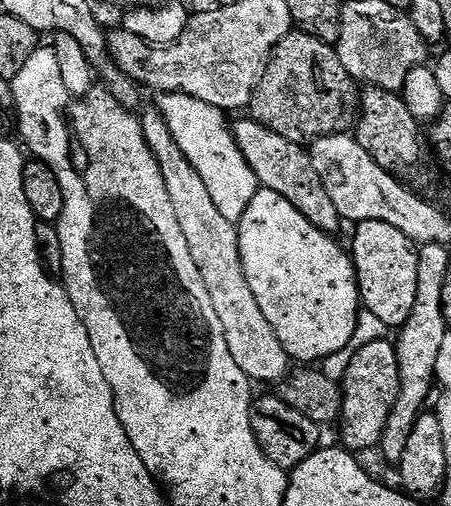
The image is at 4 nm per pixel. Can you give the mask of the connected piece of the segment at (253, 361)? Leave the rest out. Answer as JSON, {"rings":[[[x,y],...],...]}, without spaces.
{"rings":[[[149,108],[146,114],[140,115],[140,120],[147,144],[159,164],[159,170],[163,172],[171,204],[175,204],[179,228],[183,228],[183,236],[187,236],[191,260],[195,260],[195,268],[199,268],[199,276],[203,276],[203,284],[207,284],[207,293],[211,295],[211,304],[215,304],[215,312],[223,323],[223,336],[227,336],[231,357],[254,383],[280,383],[290,373],[291,359],[279,336],[275,336],[275,328],[267,324],[267,316],[263,316],[247,284],[235,223],[227,220],[227,216],[222,216],[219,208],[215,208],[215,200],[211,200],[207,184],[203,184],[191,160],[183,156],[183,148],[175,144],[175,136],[171,136],[171,128],[167,128],[161,113],[156,108]]]}

